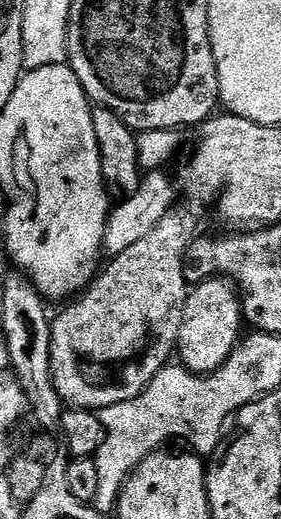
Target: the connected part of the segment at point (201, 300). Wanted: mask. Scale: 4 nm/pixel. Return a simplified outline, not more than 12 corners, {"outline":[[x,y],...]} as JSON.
{"outline":[[219,277],[187,294],[182,367],[218,370],[238,344],[241,300]]}

